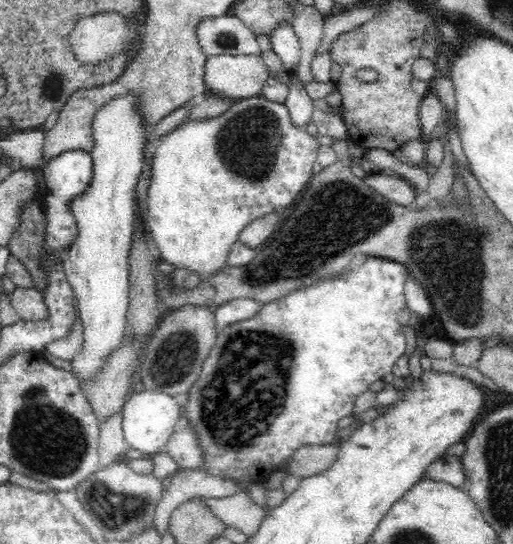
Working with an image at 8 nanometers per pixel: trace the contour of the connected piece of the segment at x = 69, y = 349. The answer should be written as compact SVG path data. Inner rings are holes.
M78 304L73 306L73 315L71 323L65 332L65 335L53 339L46 345L44 353L52 361L66 360L71 361L72 357L82 350L84 346L84 326L82 318L79 318Z

